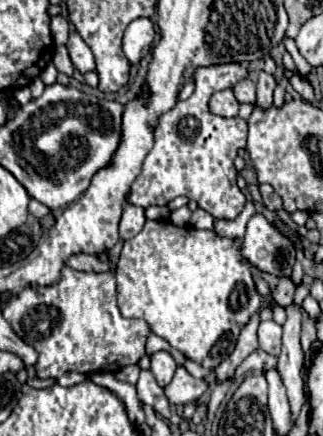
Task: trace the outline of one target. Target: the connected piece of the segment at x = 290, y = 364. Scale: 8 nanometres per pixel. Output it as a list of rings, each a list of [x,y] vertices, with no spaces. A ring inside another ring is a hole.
[[[289,305],[287,307],[287,323],[283,325],[283,351],[277,361],[277,371],[281,381],[287,389],[287,399],[293,411],[293,419],[297,417],[303,405],[303,351],[299,345],[299,331],[301,331],[301,307]]]

